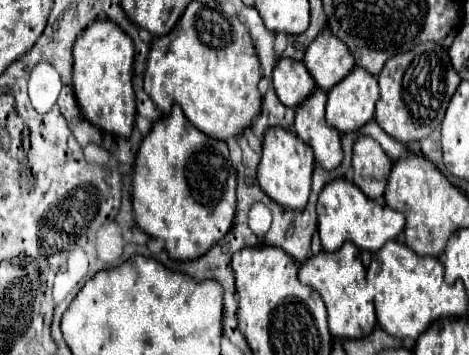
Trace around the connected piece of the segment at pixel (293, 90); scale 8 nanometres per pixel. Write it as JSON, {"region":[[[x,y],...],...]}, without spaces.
{"region":[[[280,58],[274,68],[274,90],[280,102],[288,108],[298,108],[314,90],[316,82],[306,70],[304,62]]]}

